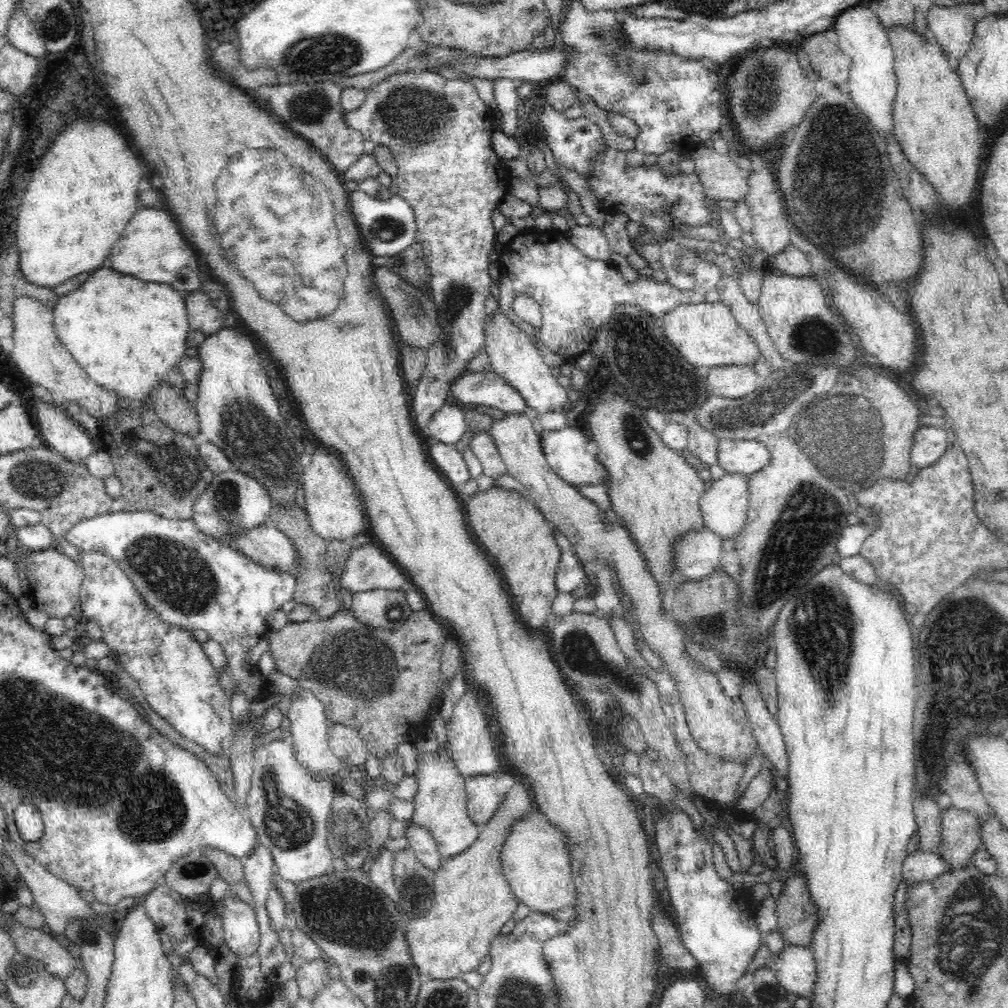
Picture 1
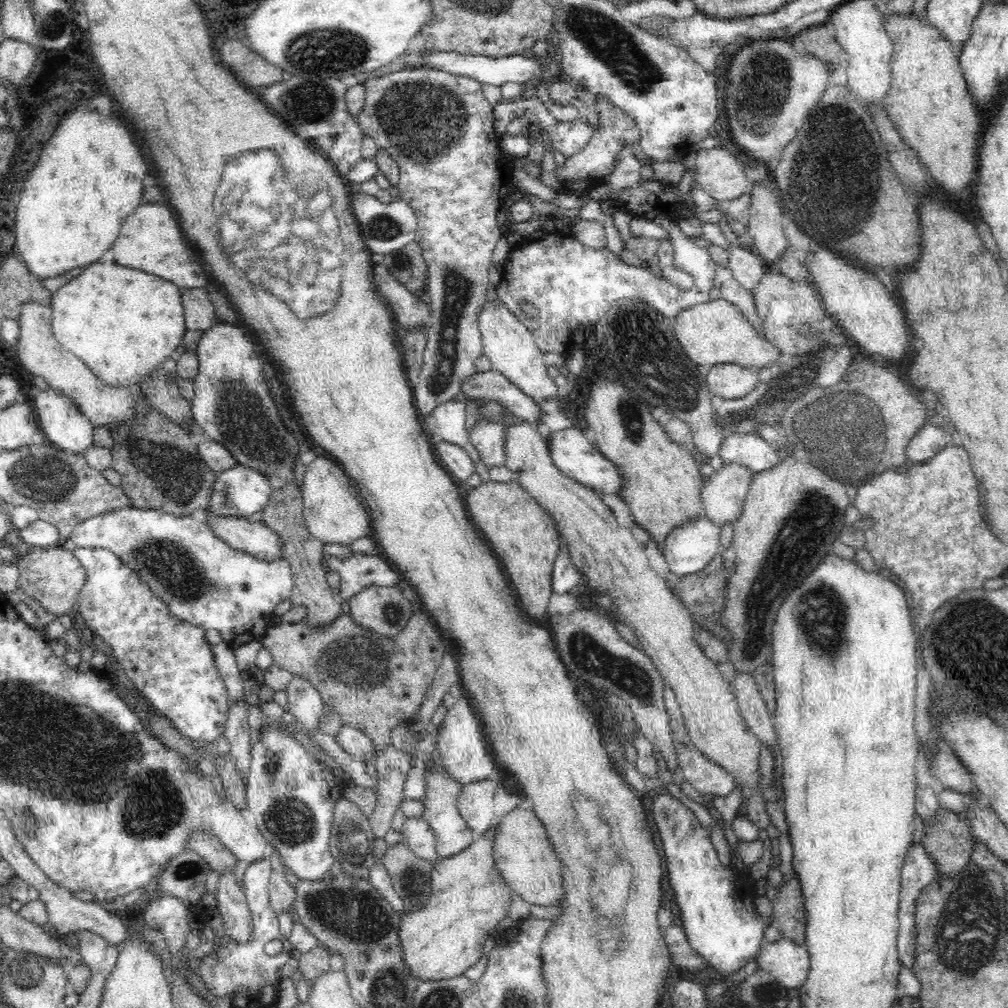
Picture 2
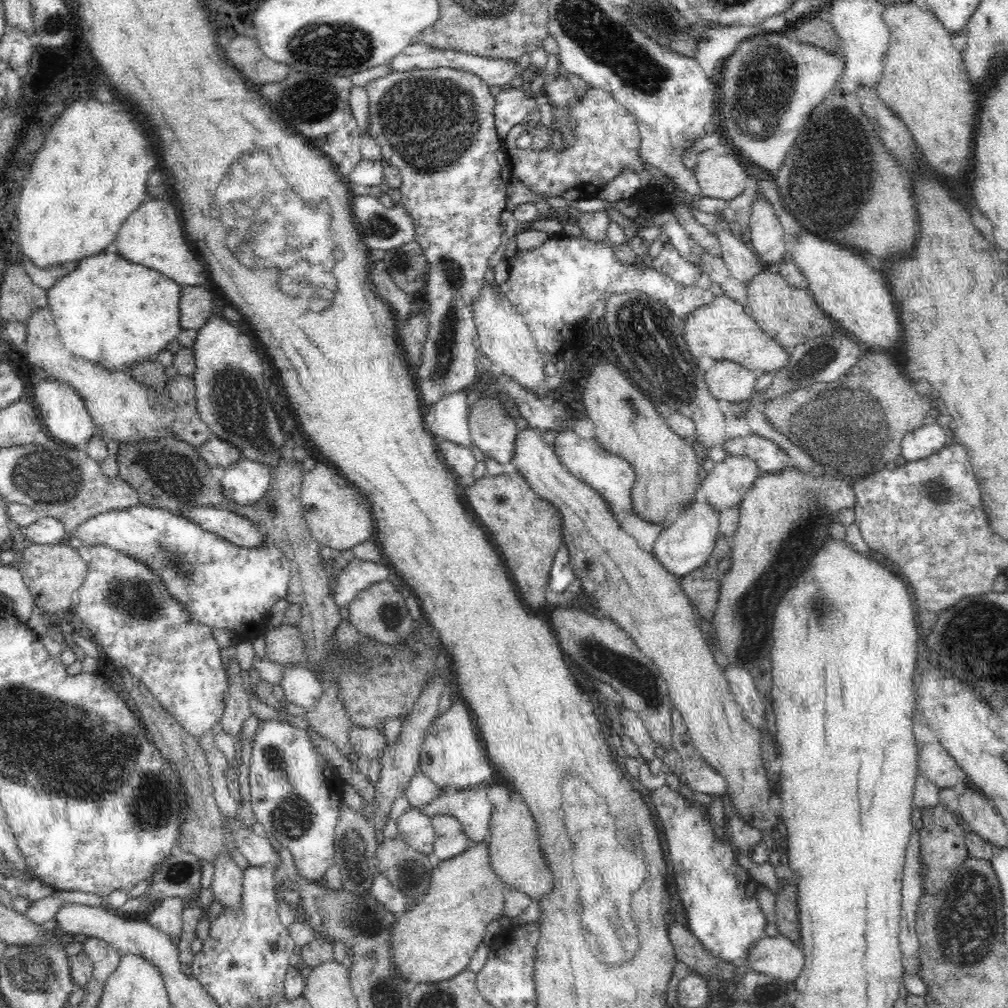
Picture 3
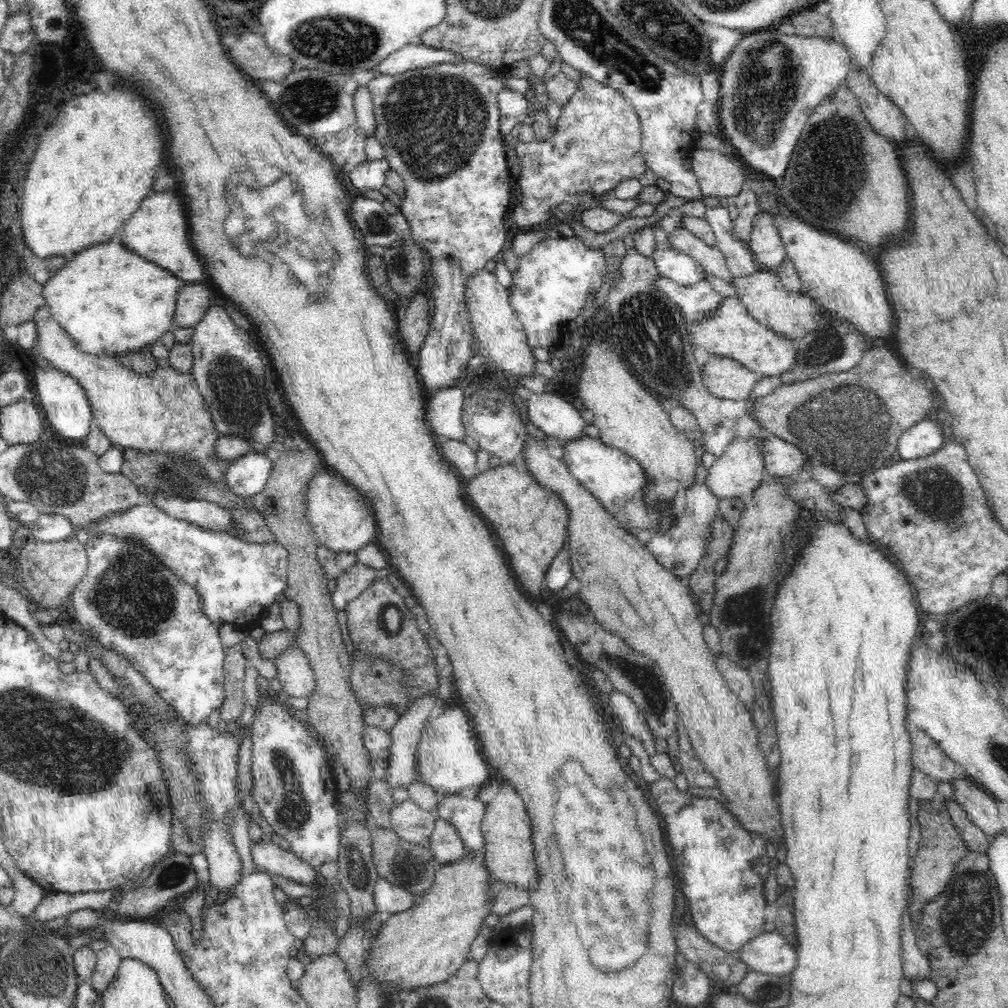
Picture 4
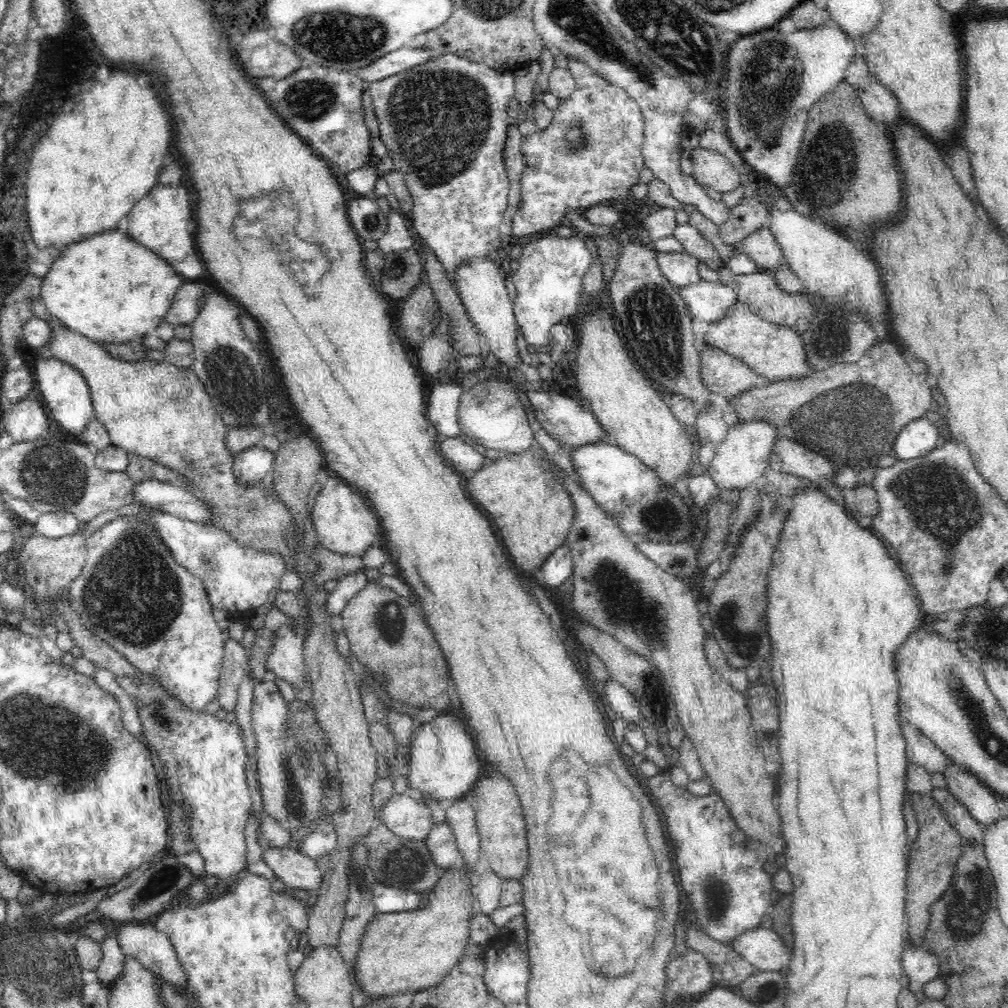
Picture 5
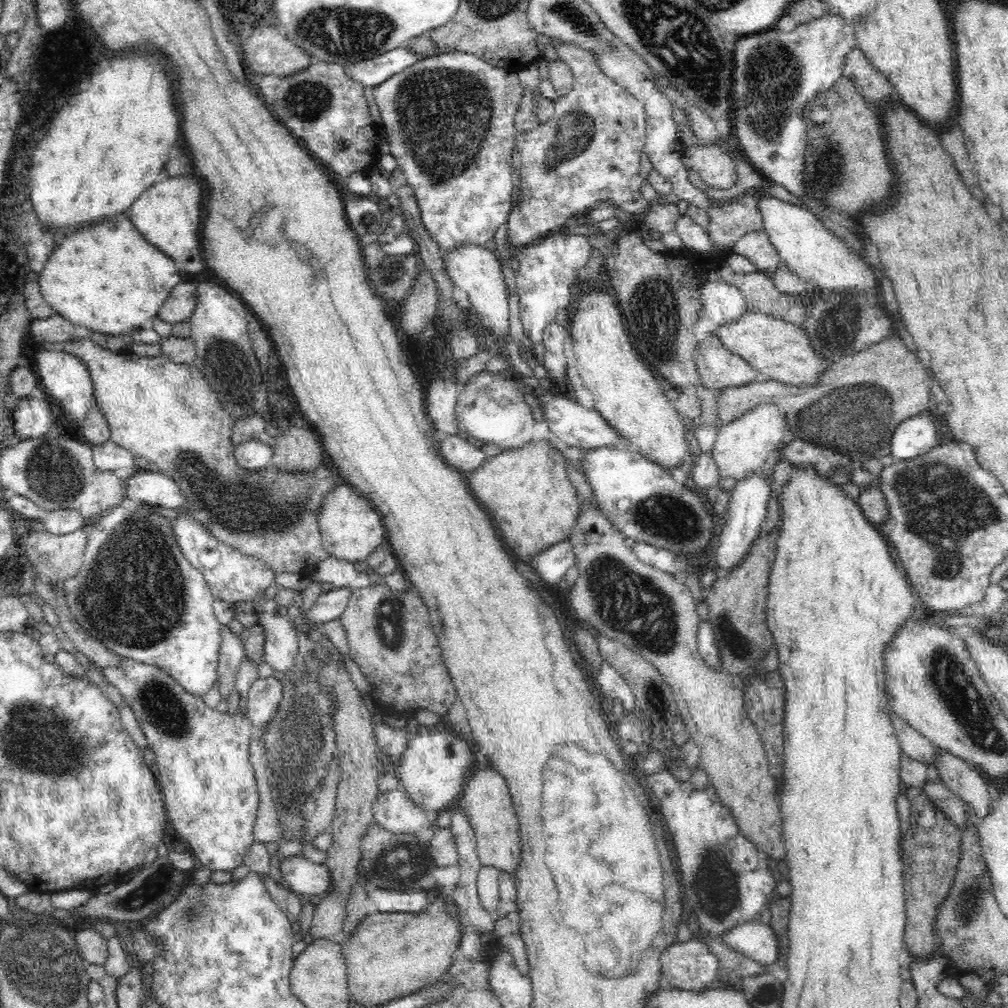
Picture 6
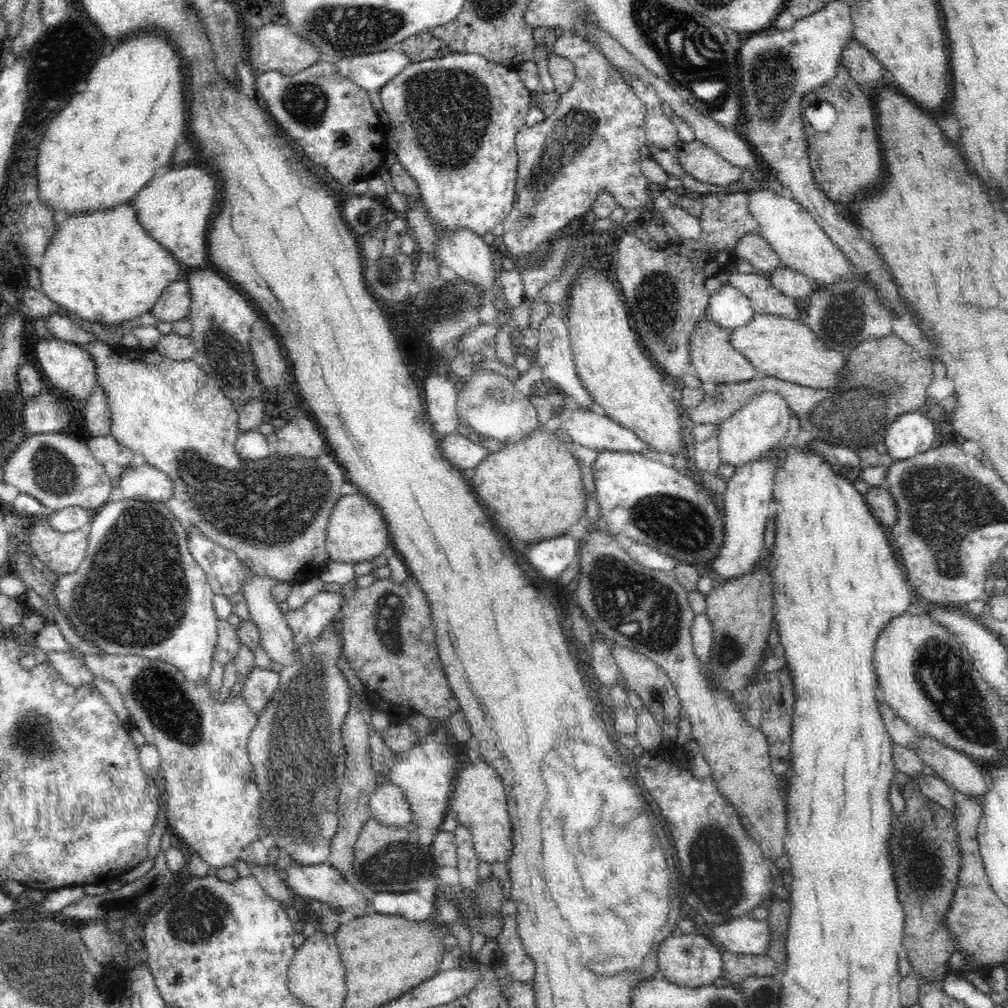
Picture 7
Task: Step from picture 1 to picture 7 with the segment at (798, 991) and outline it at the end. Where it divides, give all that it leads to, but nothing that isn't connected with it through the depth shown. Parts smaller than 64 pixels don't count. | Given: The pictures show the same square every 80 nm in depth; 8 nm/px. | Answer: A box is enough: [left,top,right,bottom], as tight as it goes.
[707,915,770,955]

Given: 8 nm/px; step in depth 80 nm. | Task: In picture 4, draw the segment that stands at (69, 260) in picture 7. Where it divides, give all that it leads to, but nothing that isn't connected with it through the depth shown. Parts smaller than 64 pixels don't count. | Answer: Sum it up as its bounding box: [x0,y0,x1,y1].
[43,236,185,359]

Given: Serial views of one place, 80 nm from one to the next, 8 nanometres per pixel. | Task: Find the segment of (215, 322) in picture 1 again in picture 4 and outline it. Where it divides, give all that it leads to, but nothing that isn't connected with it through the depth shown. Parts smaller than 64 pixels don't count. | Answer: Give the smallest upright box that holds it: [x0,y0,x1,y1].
[172,283,211,328]

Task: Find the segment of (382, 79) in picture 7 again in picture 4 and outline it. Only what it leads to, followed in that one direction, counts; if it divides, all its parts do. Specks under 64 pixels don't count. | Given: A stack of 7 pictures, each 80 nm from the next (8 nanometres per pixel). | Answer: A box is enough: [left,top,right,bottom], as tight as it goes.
[372,43,467,77]

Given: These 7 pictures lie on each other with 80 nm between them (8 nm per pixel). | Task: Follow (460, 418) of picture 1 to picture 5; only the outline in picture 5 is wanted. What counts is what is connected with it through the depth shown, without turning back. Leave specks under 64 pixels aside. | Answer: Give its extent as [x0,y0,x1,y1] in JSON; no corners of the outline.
[427,381,464,438]

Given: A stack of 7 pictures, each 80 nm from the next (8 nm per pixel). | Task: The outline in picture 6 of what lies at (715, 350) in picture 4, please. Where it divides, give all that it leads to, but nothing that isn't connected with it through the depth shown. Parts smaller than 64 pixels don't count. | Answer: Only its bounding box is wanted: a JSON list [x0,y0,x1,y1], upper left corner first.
[714,311,831,386]

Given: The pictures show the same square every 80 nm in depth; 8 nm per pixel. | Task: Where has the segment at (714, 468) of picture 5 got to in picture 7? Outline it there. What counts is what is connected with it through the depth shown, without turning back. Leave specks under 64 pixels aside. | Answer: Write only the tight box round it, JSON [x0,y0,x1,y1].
[719,389,791,468]

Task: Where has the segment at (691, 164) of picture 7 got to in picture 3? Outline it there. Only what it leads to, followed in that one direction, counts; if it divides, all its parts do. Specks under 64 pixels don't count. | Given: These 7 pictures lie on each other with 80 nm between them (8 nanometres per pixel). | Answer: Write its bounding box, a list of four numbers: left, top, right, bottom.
[693,146,752,201]

